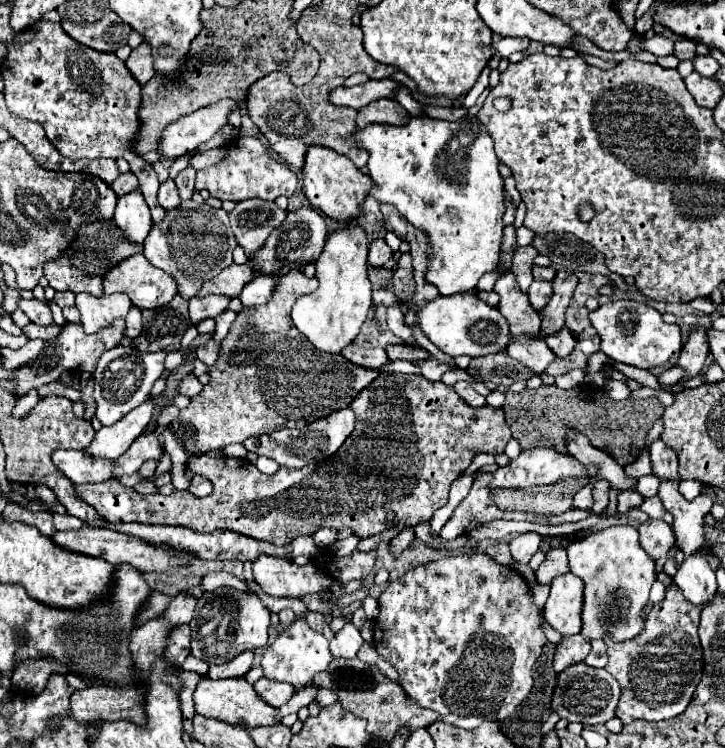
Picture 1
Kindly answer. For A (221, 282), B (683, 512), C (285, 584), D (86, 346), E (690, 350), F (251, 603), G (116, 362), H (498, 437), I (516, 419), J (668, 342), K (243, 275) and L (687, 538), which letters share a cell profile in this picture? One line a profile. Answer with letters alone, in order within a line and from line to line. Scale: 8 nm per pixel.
A K
B L
C
D
E
F
G
H
I
J

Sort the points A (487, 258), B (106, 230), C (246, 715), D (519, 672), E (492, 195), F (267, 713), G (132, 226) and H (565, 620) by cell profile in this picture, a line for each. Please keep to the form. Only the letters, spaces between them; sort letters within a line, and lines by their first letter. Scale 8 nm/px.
A E
B
C F
D
G
H

